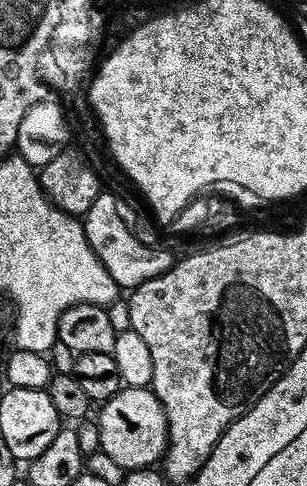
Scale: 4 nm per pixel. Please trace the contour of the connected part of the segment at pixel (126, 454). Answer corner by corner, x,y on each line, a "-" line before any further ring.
122,387
111,400
100,406
101,414
95,417
101,440
100,452
111,455
119,467
147,469
156,466
169,446
167,415
152,388
131,389

